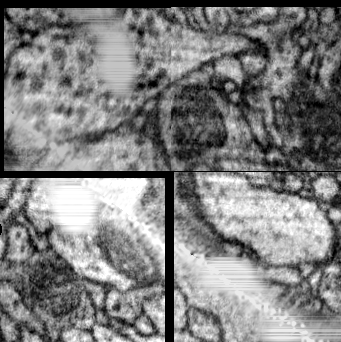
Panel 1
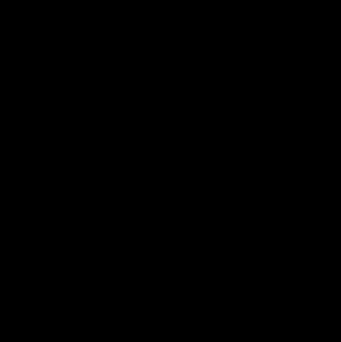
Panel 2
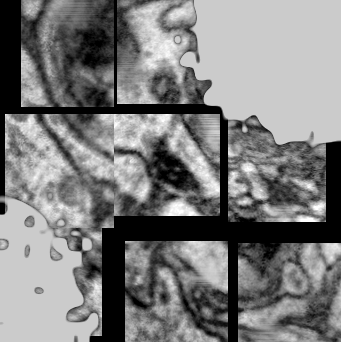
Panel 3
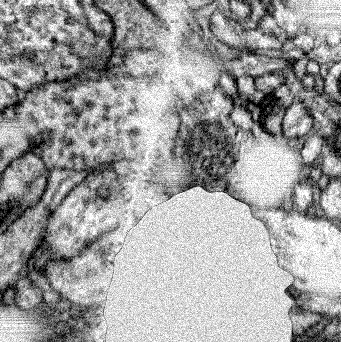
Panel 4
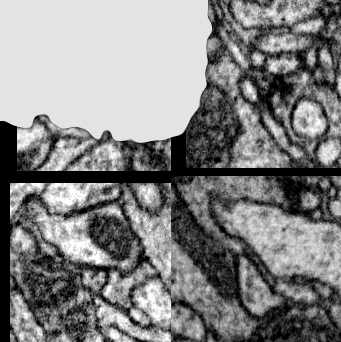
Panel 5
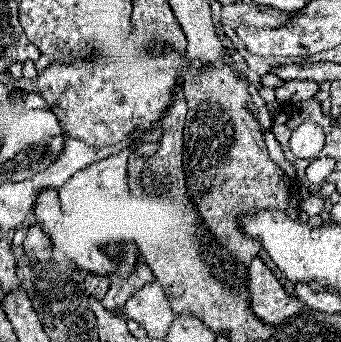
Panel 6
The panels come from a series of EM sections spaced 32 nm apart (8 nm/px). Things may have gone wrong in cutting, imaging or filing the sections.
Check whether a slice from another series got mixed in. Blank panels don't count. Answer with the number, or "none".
3

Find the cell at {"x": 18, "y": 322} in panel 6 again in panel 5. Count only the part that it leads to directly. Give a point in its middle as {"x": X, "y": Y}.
{"x": 30, "y": 335}

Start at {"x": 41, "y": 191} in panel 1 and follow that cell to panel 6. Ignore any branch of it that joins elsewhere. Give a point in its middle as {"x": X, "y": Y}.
{"x": 104, "y": 187}

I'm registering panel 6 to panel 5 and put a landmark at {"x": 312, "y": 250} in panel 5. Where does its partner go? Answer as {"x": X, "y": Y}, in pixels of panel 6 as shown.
{"x": 321, "y": 254}

